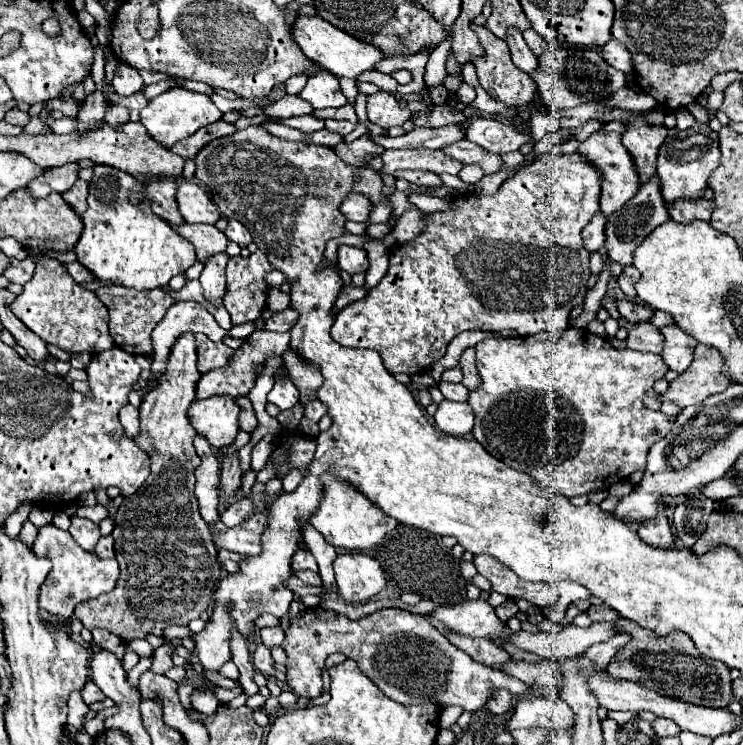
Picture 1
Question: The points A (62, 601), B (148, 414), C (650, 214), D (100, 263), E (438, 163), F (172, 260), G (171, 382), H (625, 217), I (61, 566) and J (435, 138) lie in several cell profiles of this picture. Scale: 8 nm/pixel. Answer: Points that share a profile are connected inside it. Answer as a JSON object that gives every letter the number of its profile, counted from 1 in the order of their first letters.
{"A":1,"B":2,"C":3,"D":4,"E":5,"F":4,"G":2,"H":3,"I":1,"J":6}

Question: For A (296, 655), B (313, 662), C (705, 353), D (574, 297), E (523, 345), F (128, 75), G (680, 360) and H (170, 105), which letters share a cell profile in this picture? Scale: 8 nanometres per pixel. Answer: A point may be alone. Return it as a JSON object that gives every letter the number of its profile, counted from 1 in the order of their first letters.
{"A":1,"B":1,"C":2,"D":3,"E":4,"F":5,"G":6,"H":7}

